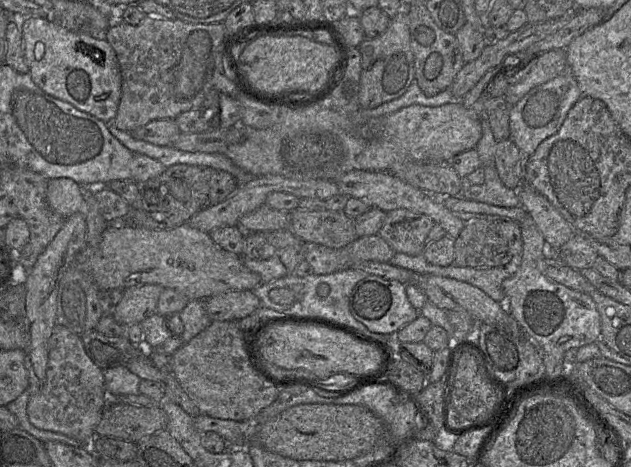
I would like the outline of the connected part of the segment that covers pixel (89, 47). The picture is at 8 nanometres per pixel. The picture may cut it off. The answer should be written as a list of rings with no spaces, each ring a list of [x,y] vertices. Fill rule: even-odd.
[[[44,17],[20,19],[23,56],[33,82],[48,95],[72,104],[103,122],[113,121],[121,97],[117,56],[104,37],[73,32]]]

